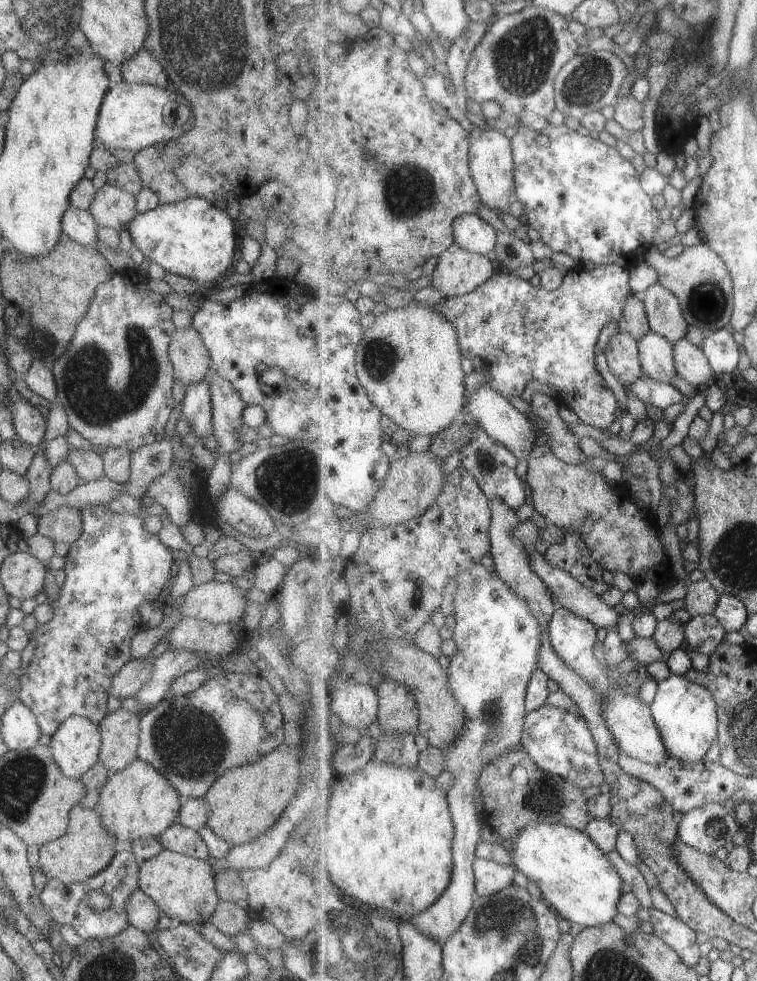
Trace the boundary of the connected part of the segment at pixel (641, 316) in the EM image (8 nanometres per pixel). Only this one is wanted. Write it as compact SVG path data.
M631 294L627 298L619 324L620 332L631 334L638 342L651 332L650 321L641 295Z

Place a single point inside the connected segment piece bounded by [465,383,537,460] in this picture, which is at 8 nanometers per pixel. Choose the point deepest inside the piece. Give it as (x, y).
(491, 411)

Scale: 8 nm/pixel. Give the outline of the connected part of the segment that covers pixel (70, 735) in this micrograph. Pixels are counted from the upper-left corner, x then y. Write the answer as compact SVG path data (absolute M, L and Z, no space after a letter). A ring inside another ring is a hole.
M72 715L55 730L48 748L59 771L67 778L79 779L98 762L100 744L97 725Z

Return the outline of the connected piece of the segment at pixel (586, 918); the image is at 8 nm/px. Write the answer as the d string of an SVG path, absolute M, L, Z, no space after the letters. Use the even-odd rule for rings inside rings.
M537 822L512 841L513 865L537 884L542 897L558 915L584 928L597 928L614 922L623 898L623 882L627 875L617 872L609 856L585 831L559 822Z

